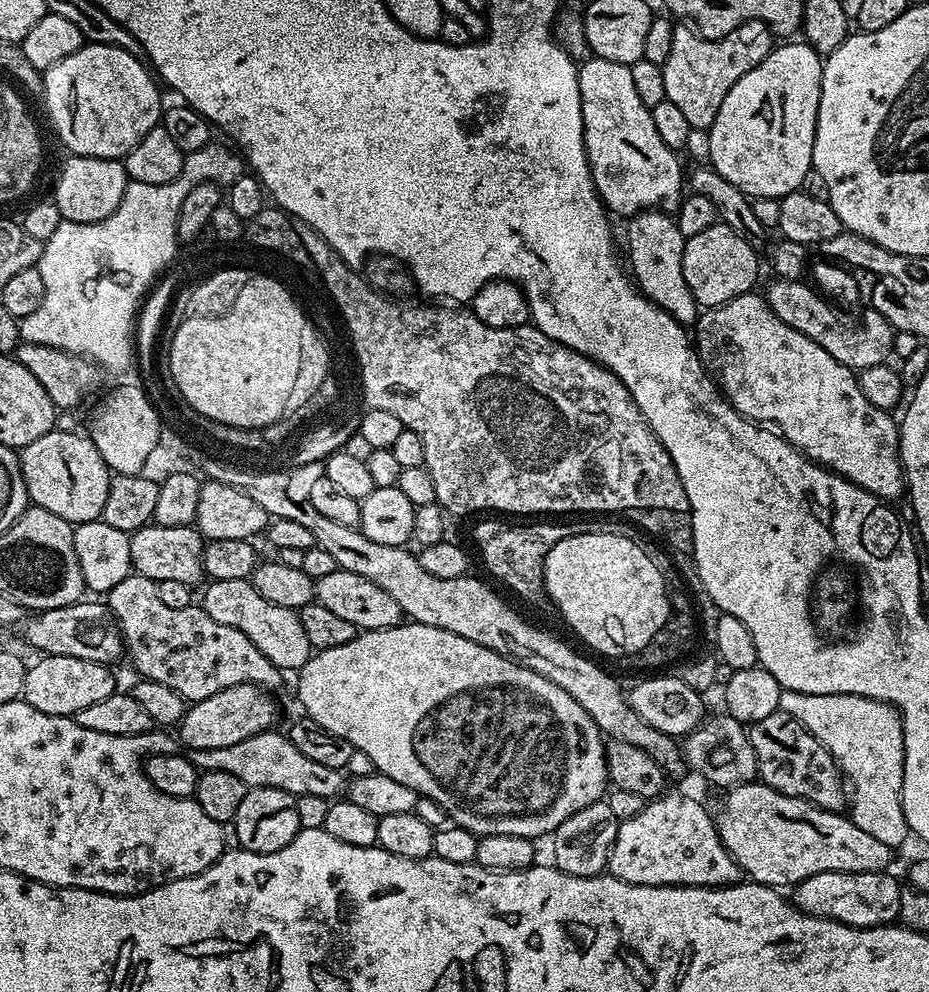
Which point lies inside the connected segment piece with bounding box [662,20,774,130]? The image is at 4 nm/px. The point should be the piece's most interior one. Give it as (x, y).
(699, 72)

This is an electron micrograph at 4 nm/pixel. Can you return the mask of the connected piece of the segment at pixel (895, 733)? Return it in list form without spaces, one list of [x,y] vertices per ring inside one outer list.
[[[789,688],[783,689],[780,693],[779,711],[790,714],[804,727],[814,738],[818,738],[818,742],[822,742],[822,746],[826,746],[826,750],[836,759],[841,773],[846,777],[847,783],[850,785],[850,819],[858,826],[858,830],[866,830],[866,834],[878,838],[878,842],[886,842],[886,846],[890,846],[893,850],[899,849],[899,844],[904,839],[909,839],[910,833],[908,823],[906,822],[906,814],[902,810],[902,778],[904,777],[904,722],[900,719],[899,712],[888,703],[887,700],[875,700],[874,698],[866,698],[858,694],[802,694],[795,692]]]

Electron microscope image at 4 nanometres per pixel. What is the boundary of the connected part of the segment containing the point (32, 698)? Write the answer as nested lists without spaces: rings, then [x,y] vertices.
[[[41,655],[39,659],[28,669],[22,699],[34,710],[42,710],[42,714],[75,718],[78,710],[86,710],[86,706],[94,706],[94,702],[102,702],[102,698],[110,698],[117,691],[116,676],[107,664],[49,655]]]

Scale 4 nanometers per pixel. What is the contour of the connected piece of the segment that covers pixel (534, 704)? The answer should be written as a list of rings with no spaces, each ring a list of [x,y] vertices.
[[[402,622],[396,628],[383,628],[373,632],[361,631],[346,646],[334,646],[325,652],[316,652],[299,669],[300,685],[296,692],[300,695],[303,711],[318,726],[326,726],[326,730],[334,730],[346,742],[352,744],[355,751],[370,754],[370,762],[374,762],[376,771],[394,778],[394,782],[402,782],[402,786],[410,786],[417,797],[433,799],[445,812],[447,819],[455,827],[470,830],[478,838],[490,834],[510,834],[521,836],[527,840],[547,837],[556,831],[570,814],[590,806],[595,800],[605,795],[608,784],[608,771],[604,761],[605,737],[600,728],[586,710],[562,686],[554,686],[550,678],[542,678],[529,668],[523,668],[511,656],[490,650],[478,642],[470,642],[470,638],[462,638],[462,634],[450,634],[450,630],[438,630],[438,626],[426,626],[415,622]]]

